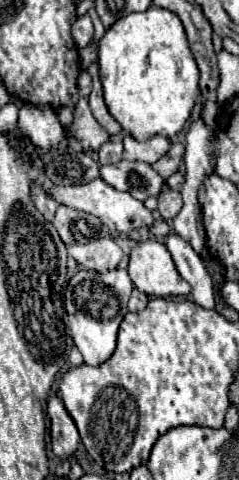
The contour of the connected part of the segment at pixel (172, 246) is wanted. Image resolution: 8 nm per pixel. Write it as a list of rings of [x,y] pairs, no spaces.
[[[171,234],[167,236],[165,246],[173,256],[179,276],[191,286],[191,300],[203,308],[215,308],[213,280],[199,254],[191,248],[191,244],[179,238],[177,234]]]

